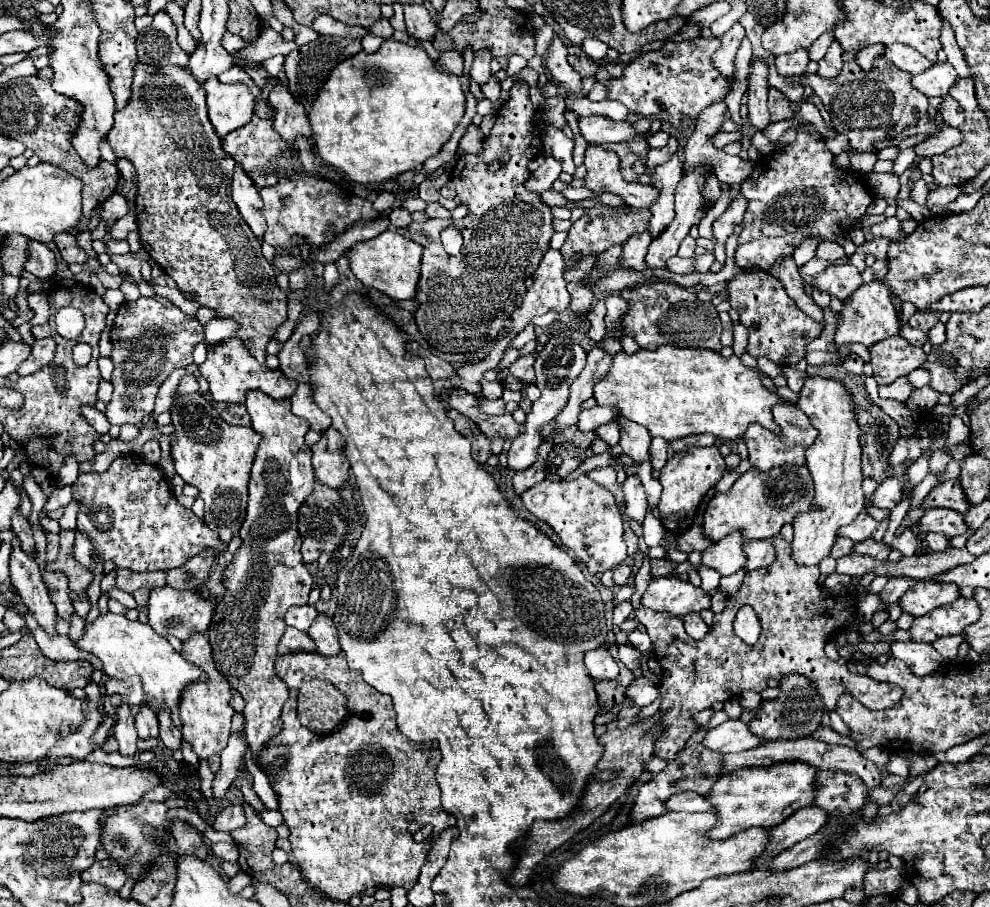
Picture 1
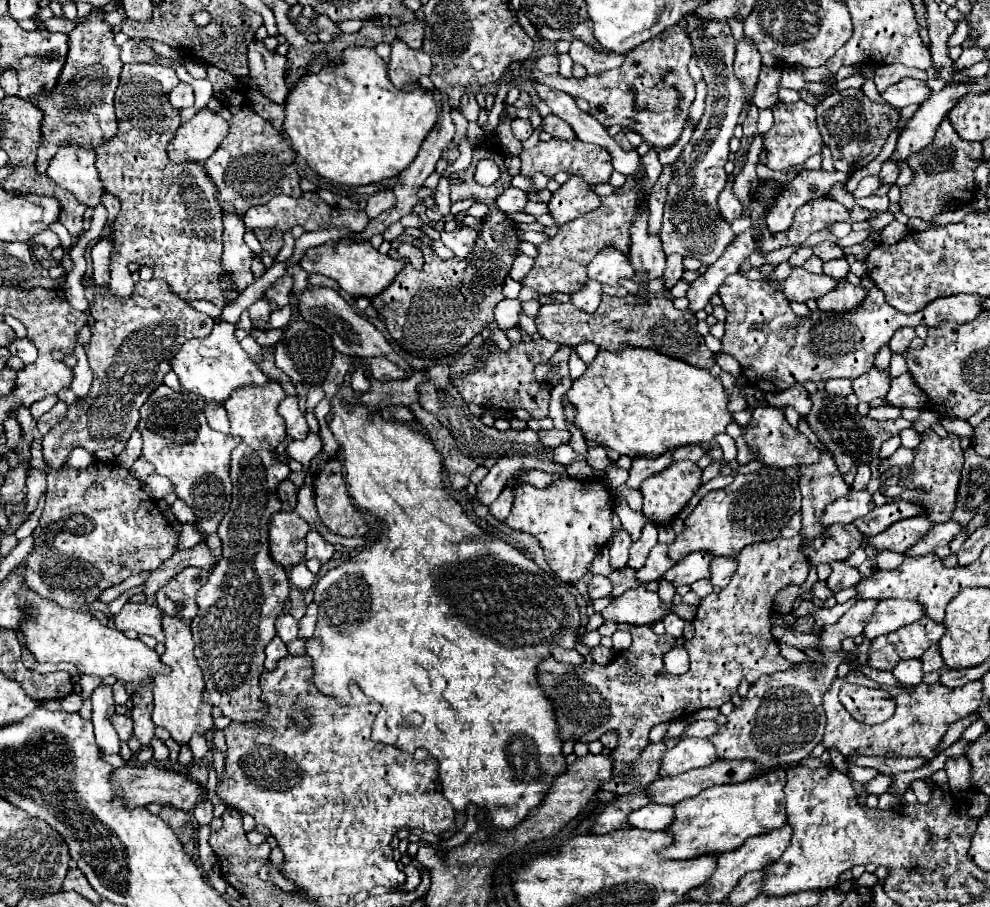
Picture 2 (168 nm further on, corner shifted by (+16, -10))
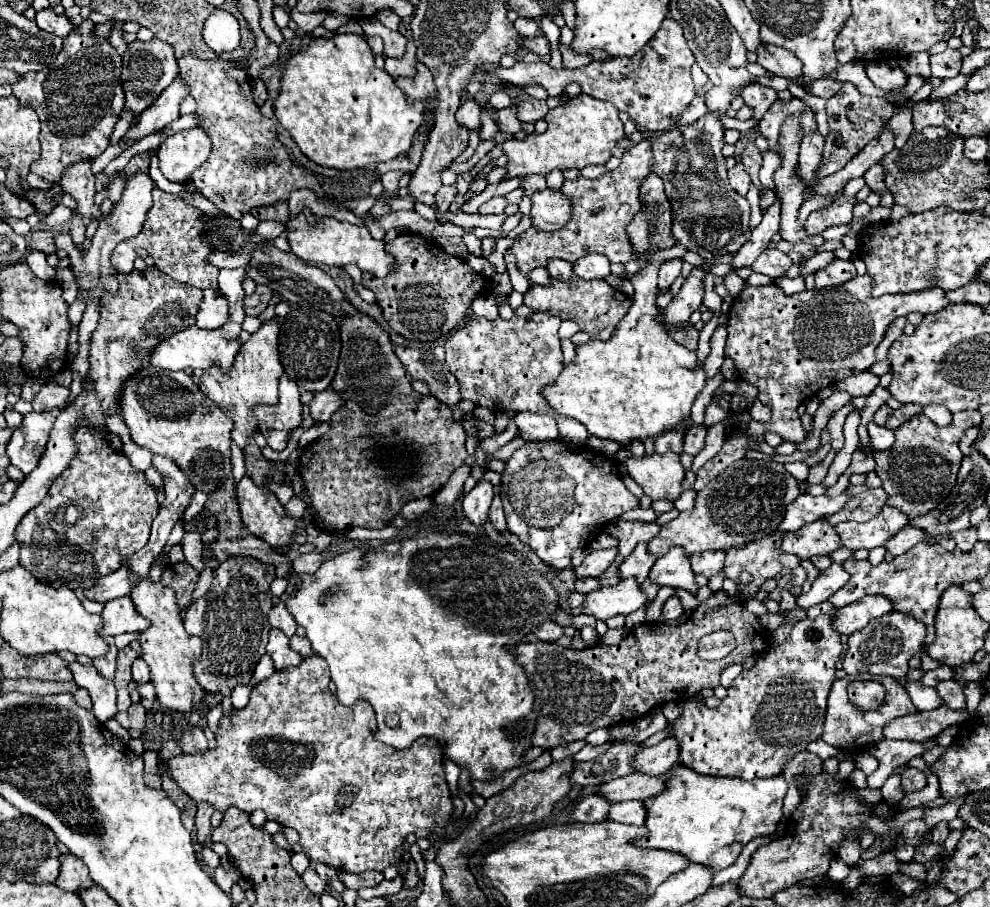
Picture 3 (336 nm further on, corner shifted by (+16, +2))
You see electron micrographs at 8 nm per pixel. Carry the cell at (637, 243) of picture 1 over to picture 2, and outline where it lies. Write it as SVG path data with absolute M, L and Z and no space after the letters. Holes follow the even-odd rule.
M604 248L588 264L588 276L600 284L618 286L622 280L634 280L634 268L626 254L616 252L616 248Z

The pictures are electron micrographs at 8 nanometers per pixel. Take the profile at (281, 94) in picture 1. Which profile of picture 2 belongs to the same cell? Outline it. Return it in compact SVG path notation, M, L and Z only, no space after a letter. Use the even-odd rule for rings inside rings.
M254 40L248 46L248 68L260 94L274 104L284 106L290 92L284 82L286 56L280 56L276 50L266 50L260 40Z

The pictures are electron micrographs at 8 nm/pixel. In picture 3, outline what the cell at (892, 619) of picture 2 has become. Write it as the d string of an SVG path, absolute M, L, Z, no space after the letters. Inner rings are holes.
M864 596L862 600L846 604L842 610L838 610L832 618L832 628L836 628L836 632L842 632L842 636L850 636L856 630L864 628L872 618L878 618L892 610L892 602L888 602L884 596Z

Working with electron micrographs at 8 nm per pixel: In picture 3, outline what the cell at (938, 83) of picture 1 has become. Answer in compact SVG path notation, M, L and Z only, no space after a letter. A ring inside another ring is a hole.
M866 62L866 74L884 92L898 90L908 80L902 68L890 68L886 62Z

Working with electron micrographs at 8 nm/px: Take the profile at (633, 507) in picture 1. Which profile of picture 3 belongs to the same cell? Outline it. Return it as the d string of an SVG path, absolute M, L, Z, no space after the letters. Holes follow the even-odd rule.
M608 548L608 550L592 550L586 560L582 562L580 568L574 570L574 578L598 578L610 562L618 556L618 548Z

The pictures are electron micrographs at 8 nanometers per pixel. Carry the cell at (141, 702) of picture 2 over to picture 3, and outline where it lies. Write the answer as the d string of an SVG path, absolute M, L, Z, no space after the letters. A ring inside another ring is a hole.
M138 658L136 662L132 662L132 678L140 684L148 682L150 680L150 670L148 670L148 664L144 664L142 658Z

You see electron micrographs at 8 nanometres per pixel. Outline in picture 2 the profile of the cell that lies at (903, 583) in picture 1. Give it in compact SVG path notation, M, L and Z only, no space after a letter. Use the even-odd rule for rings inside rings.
M858 600L834 626L826 626L820 632L820 646L824 662L816 664L812 660L800 664L798 668L760 676L746 694L742 706L734 708L724 726L718 726L710 740L716 744L718 756L722 760L742 760L750 758L760 762L764 768L798 764L810 756L812 748L822 740L826 716L822 708L822 694L830 688L836 678L836 668L842 662L840 640L862 634L864 626L872 618L878 600Z

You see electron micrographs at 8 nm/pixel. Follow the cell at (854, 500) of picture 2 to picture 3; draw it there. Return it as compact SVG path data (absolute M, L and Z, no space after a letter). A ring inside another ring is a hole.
M800 494L792 504L788 504L778 532L796 532L808 522L830 516L838 512L846 504L846 500L848 500L848 494L840 494L836 498Z

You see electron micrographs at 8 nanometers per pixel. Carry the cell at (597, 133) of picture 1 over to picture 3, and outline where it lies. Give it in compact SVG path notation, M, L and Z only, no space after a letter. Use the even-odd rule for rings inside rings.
M502 82L502 90L512 98L514 108L518 110L518 120L534 124L534 122L542 120L548 114L546 100L536 100L536 98L528 96L522 86L510 86L510 88L506 88L506 86L508 84Z

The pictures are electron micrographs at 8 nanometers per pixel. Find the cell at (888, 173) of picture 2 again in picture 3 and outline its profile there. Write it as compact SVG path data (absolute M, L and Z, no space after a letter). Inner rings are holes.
M880 164L872 166L866 174L864 174L864 180L866 180L866 186L872 190L872 192L878 192L882 194L886 190L884 186L884 168Z

